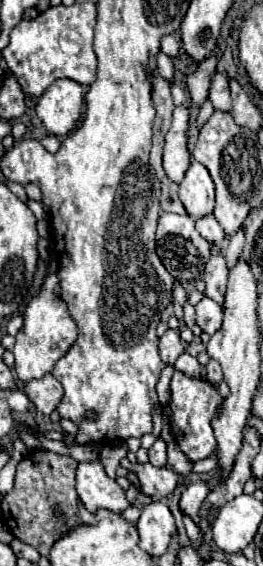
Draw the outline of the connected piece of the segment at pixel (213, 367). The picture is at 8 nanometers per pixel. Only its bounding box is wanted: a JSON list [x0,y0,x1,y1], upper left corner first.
[206,360,222,384]

